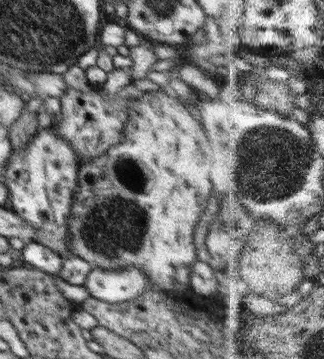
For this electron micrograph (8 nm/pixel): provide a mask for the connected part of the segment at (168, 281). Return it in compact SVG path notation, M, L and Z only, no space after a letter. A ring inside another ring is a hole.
M169 86L164 89L162 92L143 92L139 99L131 101L123 141L80 165L81 185L68 218L69 249L74 257L85 260L97 269L120 270L127 264L136 266L155 283L156 290L180 293L191 289L190 267L197 260L193 243L194 226L214 192L210 178L213 153L203 125L193 116L193 104L185 105Z

